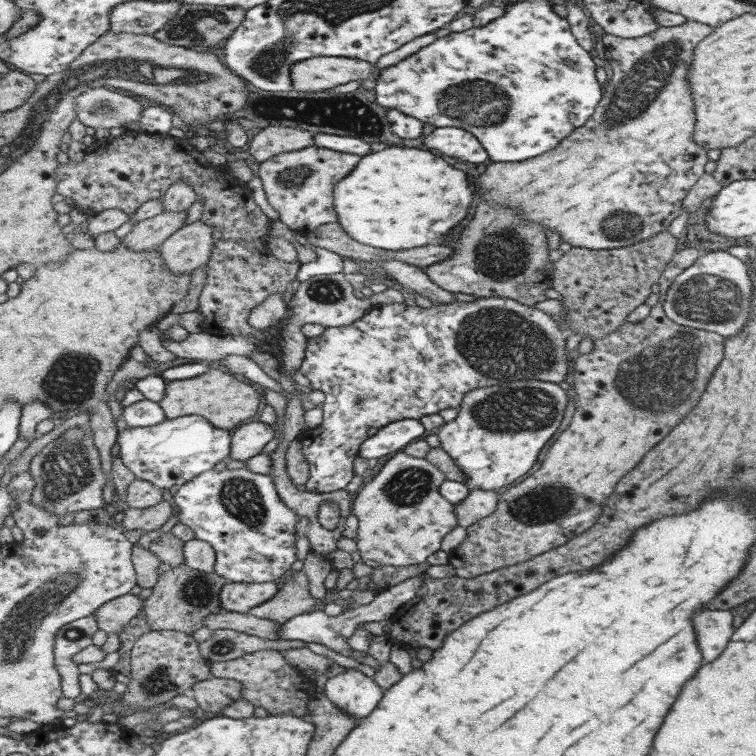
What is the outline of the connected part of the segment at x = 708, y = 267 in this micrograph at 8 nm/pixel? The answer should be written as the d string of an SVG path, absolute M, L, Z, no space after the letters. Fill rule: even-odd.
M726 251L704 253L669 284L660 306L675 324L714 332L724 338L739 334L749 320L751 281L748 266Z

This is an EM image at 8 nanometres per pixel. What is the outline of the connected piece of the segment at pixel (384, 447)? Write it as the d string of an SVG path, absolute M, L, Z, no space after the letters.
M419 419L398 420L389 426L380 428L371 438L361 444L359 456L368 458L383 458L391 452L399 453L411 443L419 441L425 434L425 426Z

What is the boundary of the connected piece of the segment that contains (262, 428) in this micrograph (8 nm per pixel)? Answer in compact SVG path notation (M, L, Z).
M259 420L241 425L232 434L233 458L247 462L254 456L260 455L265 446L276 440L276 433L269 424Z

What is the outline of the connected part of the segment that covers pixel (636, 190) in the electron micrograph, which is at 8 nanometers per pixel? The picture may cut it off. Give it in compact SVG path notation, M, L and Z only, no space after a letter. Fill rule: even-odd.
M685 21L677 26L657 27L654 32L637 38L621 38L605 33L601 38L601 50L603 50L603 59L608 61L611 66L611 78L610 80L607 78L607 82L601 84L603 96L595 105L595 110L593 110L591 116L579 128L573 130L569 136L563 138L557 149L546 152L545 155L528 159L521 163L499 162L487 166L486 171L477 177L477 182L481 186L480 190L483 190L485 194L491 194L491 198L495 198L490 205L511 207L521 213L521 217L543 225L547 229L547 234L550 231L557 232L561 242L568 242L572 247L583 247L589 250L623 248L635 244L635 242L641 242L645 238L651 238L657 232L666 230L671 220L679 216L681 200L704 173L703 168L708 161L706 150L700 148L692 138L695 113L693 113L691 89L687 85L687 68L689 68L689 62L691 62L693 48L705 36L709 36L709 31L711 30L712 28L705 26L705 24Z

